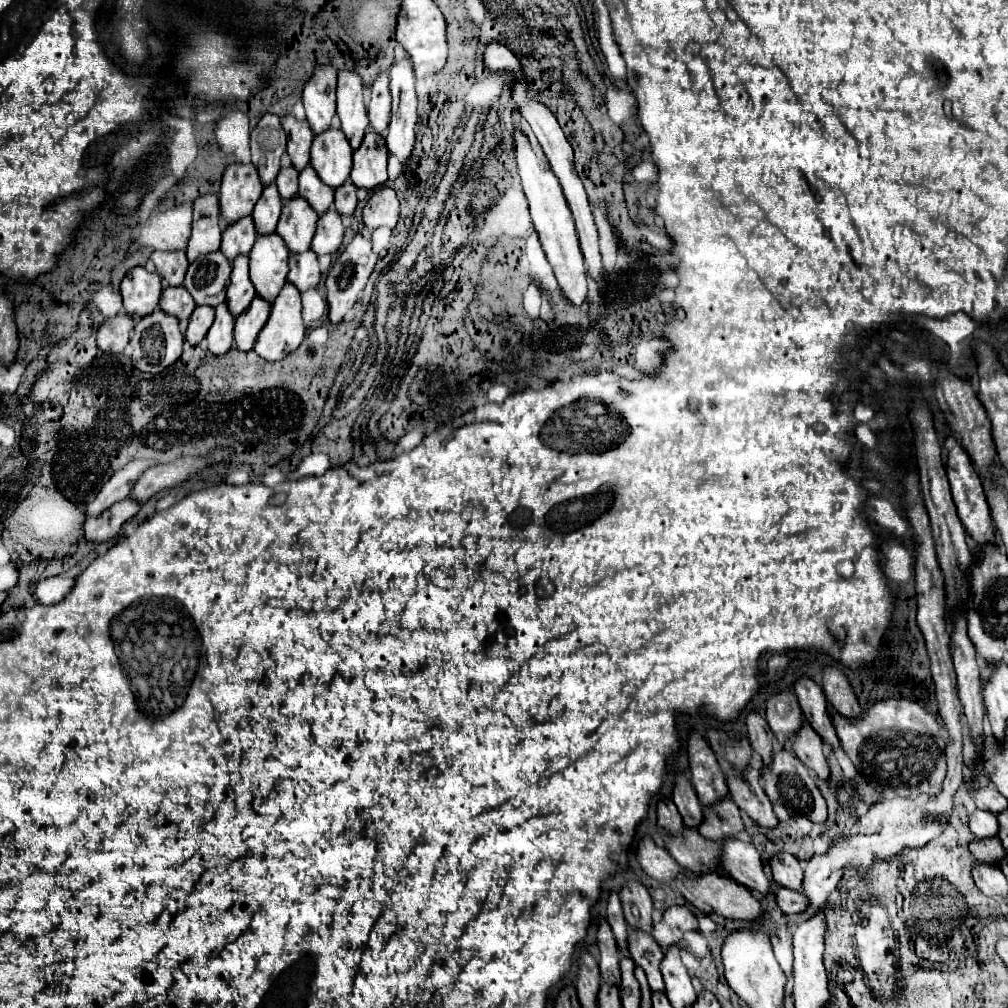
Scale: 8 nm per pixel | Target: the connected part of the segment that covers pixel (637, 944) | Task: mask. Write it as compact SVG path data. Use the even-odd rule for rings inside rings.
M629 932L629 952L635 966L641 966L647 974L649 986L653 990L663 990L663 978L659 972L659 962L663 958L663 950L657 948L657 942L649 932Z

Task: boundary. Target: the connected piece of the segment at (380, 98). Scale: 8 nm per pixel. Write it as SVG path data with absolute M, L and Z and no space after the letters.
M381 72L373 82L373 96L367 106L369 126L375 132L383 132L391 120L391 94L389 94L389 76Z

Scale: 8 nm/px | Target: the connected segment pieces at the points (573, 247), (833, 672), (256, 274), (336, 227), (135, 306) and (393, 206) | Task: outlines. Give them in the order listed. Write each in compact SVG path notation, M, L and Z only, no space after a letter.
M515 128L513 136L515 136L515 154L517 154L523 192L527 196L531 220L535 224L535 230L539 234L539 240L543 244L545 254L547 254L547 260L553 266L555 278L557 278L559 288L563 290L563 294L571 300L573 306L583 308L589 302L589 298L587 298L587 292L589 292L589 288L587 288L587 272L585 272L583 254L581 254L581 248L579 248L577 232L575 232L573 214L569 210L569 204L567 204L565 194L561 190L561 184L559 184L557 176L549 170L549 166L541 166L541 162L539 162L537 154L535 154L527 134L521 128Z
M823 666L823 692L827 696L827 702L843 716L859 716L861 706L857 702L857 696L845 676L845 672L837 666Z
M267 234L257 236L253 248L251 248L251 282L255 284L255 290L261 298L273 302L279 290L285 284L287 278L287 246L283 240L279 240L279 234Z
M331 206L327 210L327 216L319 218L319 224L311 242L313 252L317 252L317 256L335 254L343 242L343 232L345 232L345 226L339 218L339 212L335 212L335 208Z
M135 266L121 280L121 294L127 314L133 318L151 314L159 304L161 276L157 272L149 272L143 266Z
M379 186L369 196L367 204L363 206L363 222L367 228L387 226L393 228L399 220L399 200L393 188Z

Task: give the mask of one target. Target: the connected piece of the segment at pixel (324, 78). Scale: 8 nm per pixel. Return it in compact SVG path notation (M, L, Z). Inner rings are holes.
M319 64L303 88L303 104L313 134L321 134L331 126L335 114L335 84L337 70L329 64Z

